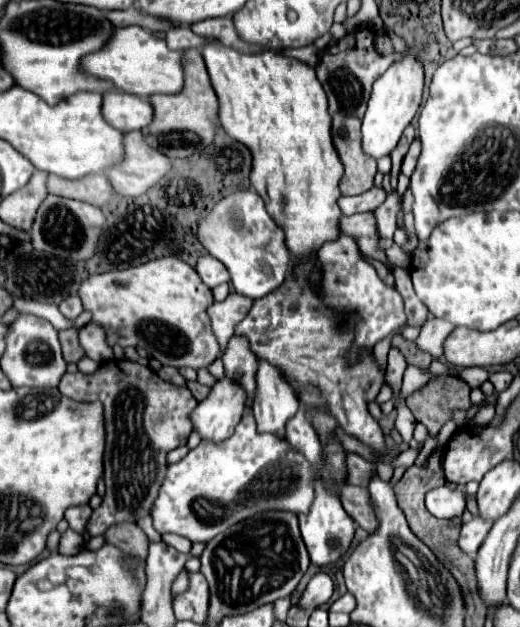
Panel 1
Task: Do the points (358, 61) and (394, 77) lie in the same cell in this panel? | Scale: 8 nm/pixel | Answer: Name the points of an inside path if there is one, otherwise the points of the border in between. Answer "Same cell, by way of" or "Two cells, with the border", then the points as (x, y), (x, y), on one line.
Two cells, with the border (365, 151), (362, 147), (361, 128), (372, 92), (372, 85), (379, 79), (379, 76), (382, 76), (387, 71), (389, 66), (401, 60), (402, 54)

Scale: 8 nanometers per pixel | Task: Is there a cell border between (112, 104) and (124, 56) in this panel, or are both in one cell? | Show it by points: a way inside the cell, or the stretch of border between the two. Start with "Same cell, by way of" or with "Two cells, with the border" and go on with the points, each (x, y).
Two cells, with the border (114, 89), (120, 90), (121, 92), (127, 94), (134, 94), (139, 98), (148, 99)

